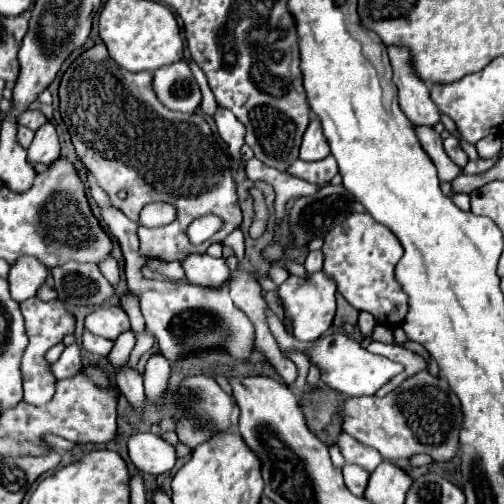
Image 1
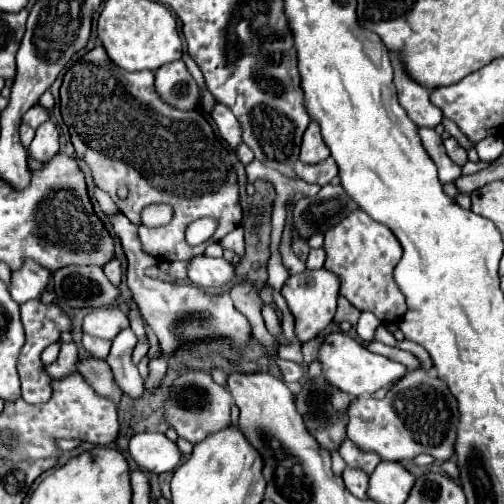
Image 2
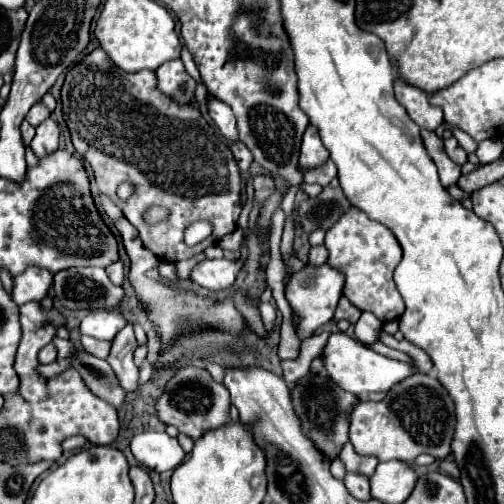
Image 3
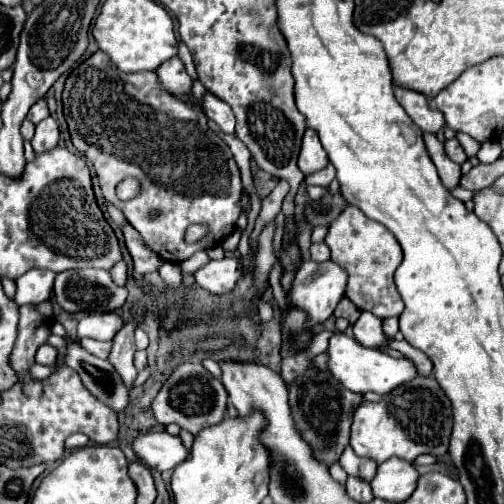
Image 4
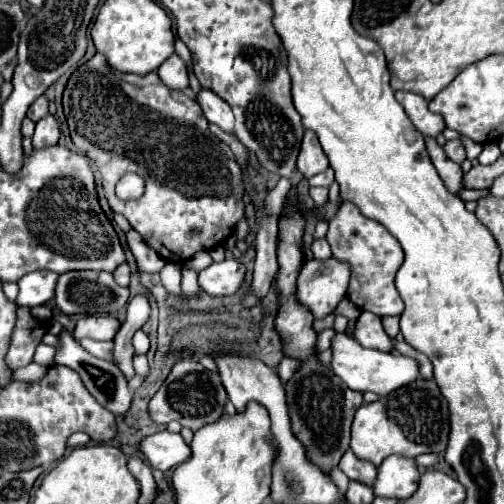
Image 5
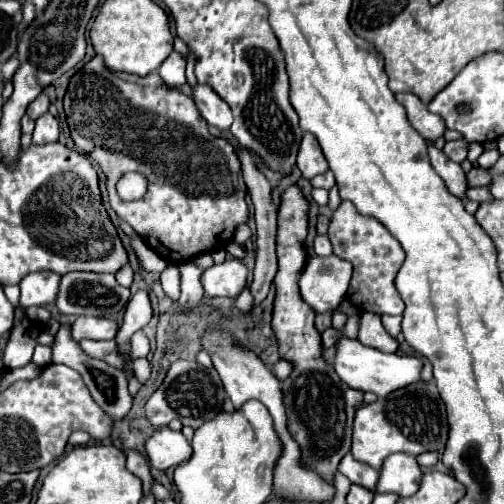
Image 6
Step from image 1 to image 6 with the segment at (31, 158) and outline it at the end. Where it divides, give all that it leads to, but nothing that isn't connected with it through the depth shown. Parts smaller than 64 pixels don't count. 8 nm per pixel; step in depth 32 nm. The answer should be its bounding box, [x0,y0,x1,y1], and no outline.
[32,112,58,144]

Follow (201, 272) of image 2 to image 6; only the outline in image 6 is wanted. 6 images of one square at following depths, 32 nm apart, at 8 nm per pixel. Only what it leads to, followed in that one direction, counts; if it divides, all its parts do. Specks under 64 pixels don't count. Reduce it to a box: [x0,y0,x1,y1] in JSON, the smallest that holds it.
[202,258,246,296]

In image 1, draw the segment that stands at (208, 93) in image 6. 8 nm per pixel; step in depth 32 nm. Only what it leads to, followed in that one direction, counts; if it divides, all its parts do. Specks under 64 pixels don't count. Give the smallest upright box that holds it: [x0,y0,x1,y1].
[214,108,246,162]

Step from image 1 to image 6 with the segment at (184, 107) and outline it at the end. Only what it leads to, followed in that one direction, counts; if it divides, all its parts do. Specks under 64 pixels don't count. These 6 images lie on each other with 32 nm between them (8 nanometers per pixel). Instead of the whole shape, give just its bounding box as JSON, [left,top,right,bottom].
[158,52,186,88]

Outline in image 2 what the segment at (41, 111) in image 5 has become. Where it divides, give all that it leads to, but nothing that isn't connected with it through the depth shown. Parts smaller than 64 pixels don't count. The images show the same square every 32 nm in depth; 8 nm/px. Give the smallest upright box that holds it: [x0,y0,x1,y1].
[22,106,48,128]

